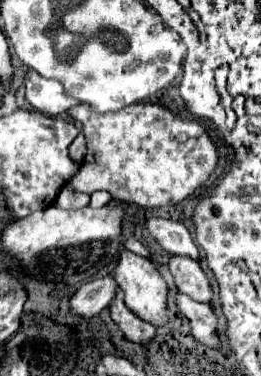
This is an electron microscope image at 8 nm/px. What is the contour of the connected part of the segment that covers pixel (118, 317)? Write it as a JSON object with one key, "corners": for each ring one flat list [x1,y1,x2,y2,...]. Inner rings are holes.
{"corners":[[116,295,110,303,110,317,120,327,120,331,124,333,124,337,128,341,148,343,154,337,156,327,146,323,144,319,138,319,138,315,134,315,134,311,130,311,126,307,126,303,120,299,120,295]]}

